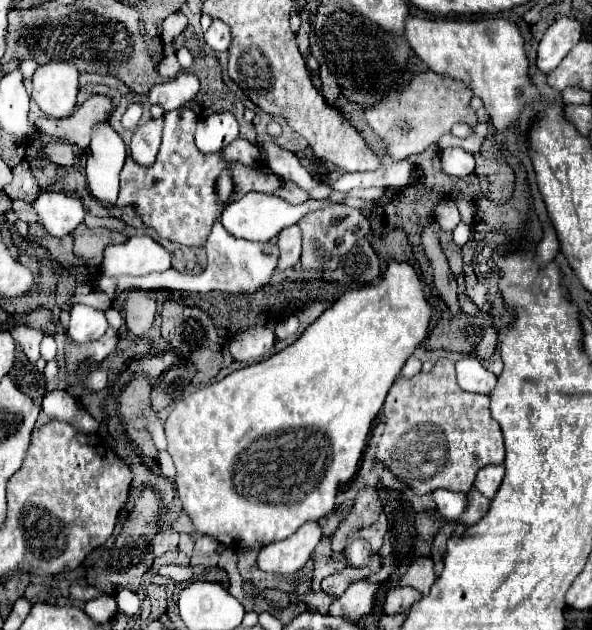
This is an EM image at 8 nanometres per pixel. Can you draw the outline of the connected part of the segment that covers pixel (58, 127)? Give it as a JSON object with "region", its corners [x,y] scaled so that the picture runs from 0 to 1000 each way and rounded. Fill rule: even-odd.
{"region":[[[152,152],[128,178],[108,190],[95,187],[64,187],[61,203],[88,219],[115,222],[132,235],[144,238],[152,225],[152,200],[169,190],[182,190],[193,178],[189,159],[182,152]]]}

